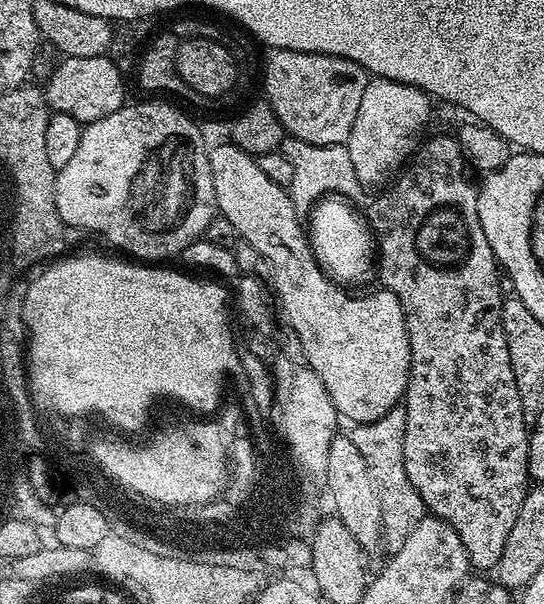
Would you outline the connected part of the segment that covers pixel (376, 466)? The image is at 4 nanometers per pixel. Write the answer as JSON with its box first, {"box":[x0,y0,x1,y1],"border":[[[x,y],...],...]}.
{"box":[350,404,426,535],"border":[[[403,404],[395,405],[382,419],[374,419],[365,425],[356,425],[350,436],[354,447],[362,451],[366,467],[372,476],[374,487],[378,491],[378,503],[382,511],[385,530],[404,535],[412,530],[426,516],[426,510],[414,483],[406,475],[404,466],[404,436],[406,435],[406,411]]]}

